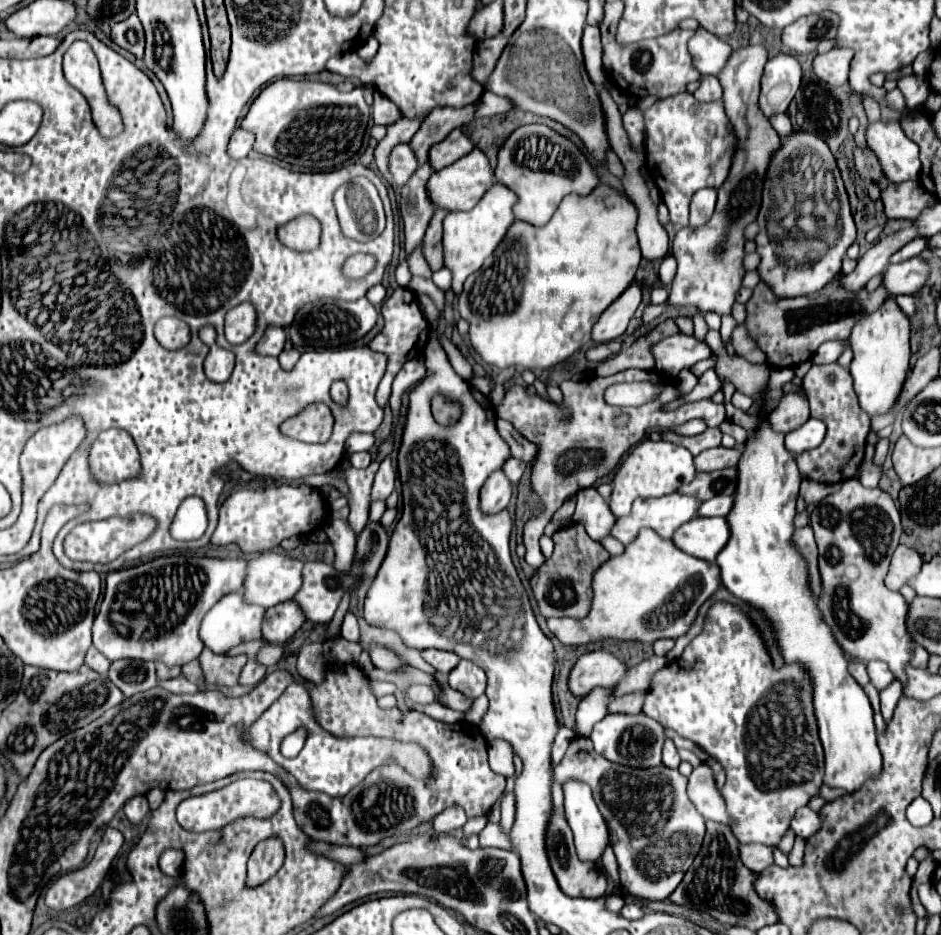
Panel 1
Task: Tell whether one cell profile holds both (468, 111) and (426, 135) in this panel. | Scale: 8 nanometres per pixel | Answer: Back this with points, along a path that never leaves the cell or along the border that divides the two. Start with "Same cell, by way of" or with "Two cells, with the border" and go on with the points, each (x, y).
Same cell, by way of (447, 126)

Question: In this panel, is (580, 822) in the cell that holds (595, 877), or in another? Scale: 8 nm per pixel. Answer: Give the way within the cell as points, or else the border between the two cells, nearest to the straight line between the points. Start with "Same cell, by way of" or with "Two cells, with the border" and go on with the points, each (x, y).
Two cells, with the border (564, 815), (567, 819), (567, 822), (569, 823), (569, 826), (571, 827), (572, 833), (574, 834), (574, 845), (579, 860), (594, 865), (599, 864)

